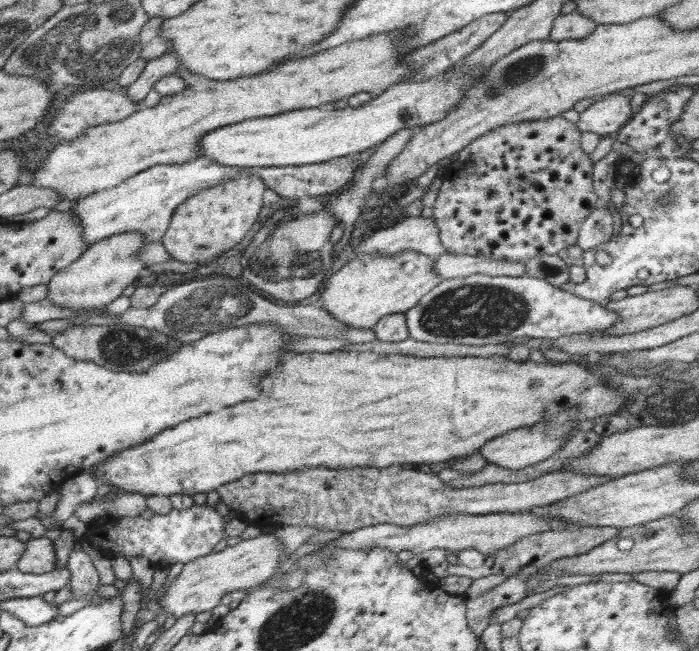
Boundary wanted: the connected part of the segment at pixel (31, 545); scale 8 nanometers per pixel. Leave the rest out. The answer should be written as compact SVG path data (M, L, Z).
M31 538L25 542L24 554L16 568L28 574L44 574L57 568L53 541L48 538Z

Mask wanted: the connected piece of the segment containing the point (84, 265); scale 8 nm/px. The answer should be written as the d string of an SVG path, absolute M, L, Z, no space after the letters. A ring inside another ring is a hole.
M140 233L115 234L89 246L80 258L57 272L48 285L49 301L61 307L80 309L102 309L122 295L122 290L132 285L140 276L145 264L139 259L138 251L145 246Z

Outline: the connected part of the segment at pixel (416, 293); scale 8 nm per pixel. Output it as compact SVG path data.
M408 250L397 256L357 256L328 278L318 304L345 325L372 329L379 318L387 314L405 313L442 281L435 271L435 259L418 252Z

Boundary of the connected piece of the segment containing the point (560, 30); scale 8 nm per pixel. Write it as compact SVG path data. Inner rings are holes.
M576 11L571 14L559 14L552 23L549 41L568 41L582 39L596 29L597 23L590 18L582 16Z

